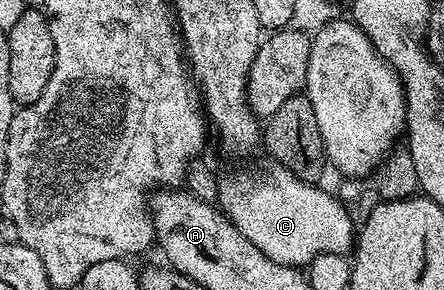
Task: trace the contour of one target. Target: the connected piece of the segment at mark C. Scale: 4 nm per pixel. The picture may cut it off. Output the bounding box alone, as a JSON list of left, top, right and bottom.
[218,163,355,267]

